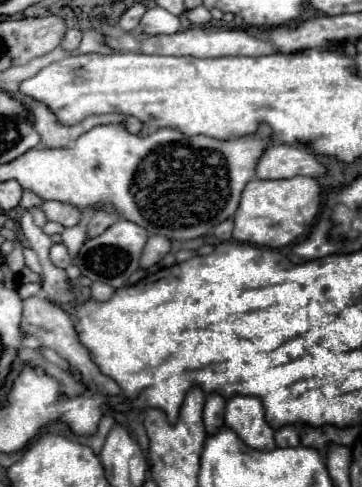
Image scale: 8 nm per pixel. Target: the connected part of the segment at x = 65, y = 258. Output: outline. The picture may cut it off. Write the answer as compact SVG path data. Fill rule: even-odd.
M54 244L54 246L50 248L50 260L52 260L54 266L58 266L58 268L68 268L68 264L72 262L72 258L68 256L64 244Z

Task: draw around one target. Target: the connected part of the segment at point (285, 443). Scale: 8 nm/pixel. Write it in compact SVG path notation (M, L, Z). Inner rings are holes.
M284 426L284 428L276 430L274 440L276 440L276 446L280 446L280 448L296 448L300 444L300 438L298 438L298 432L294 426Z

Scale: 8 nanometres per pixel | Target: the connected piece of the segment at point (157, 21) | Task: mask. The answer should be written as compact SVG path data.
M154 6L146 10L146 16L142 16L140 30L146 34L174 34L180 30L180 20L164 8Z

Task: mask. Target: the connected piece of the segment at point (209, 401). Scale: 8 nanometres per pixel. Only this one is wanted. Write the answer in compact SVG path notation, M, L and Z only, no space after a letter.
M208 394L206 396L204 426L206 426L208 436L216 434L222 428L222 424L224 424L224 406L226 406L226 400L220 394Z

